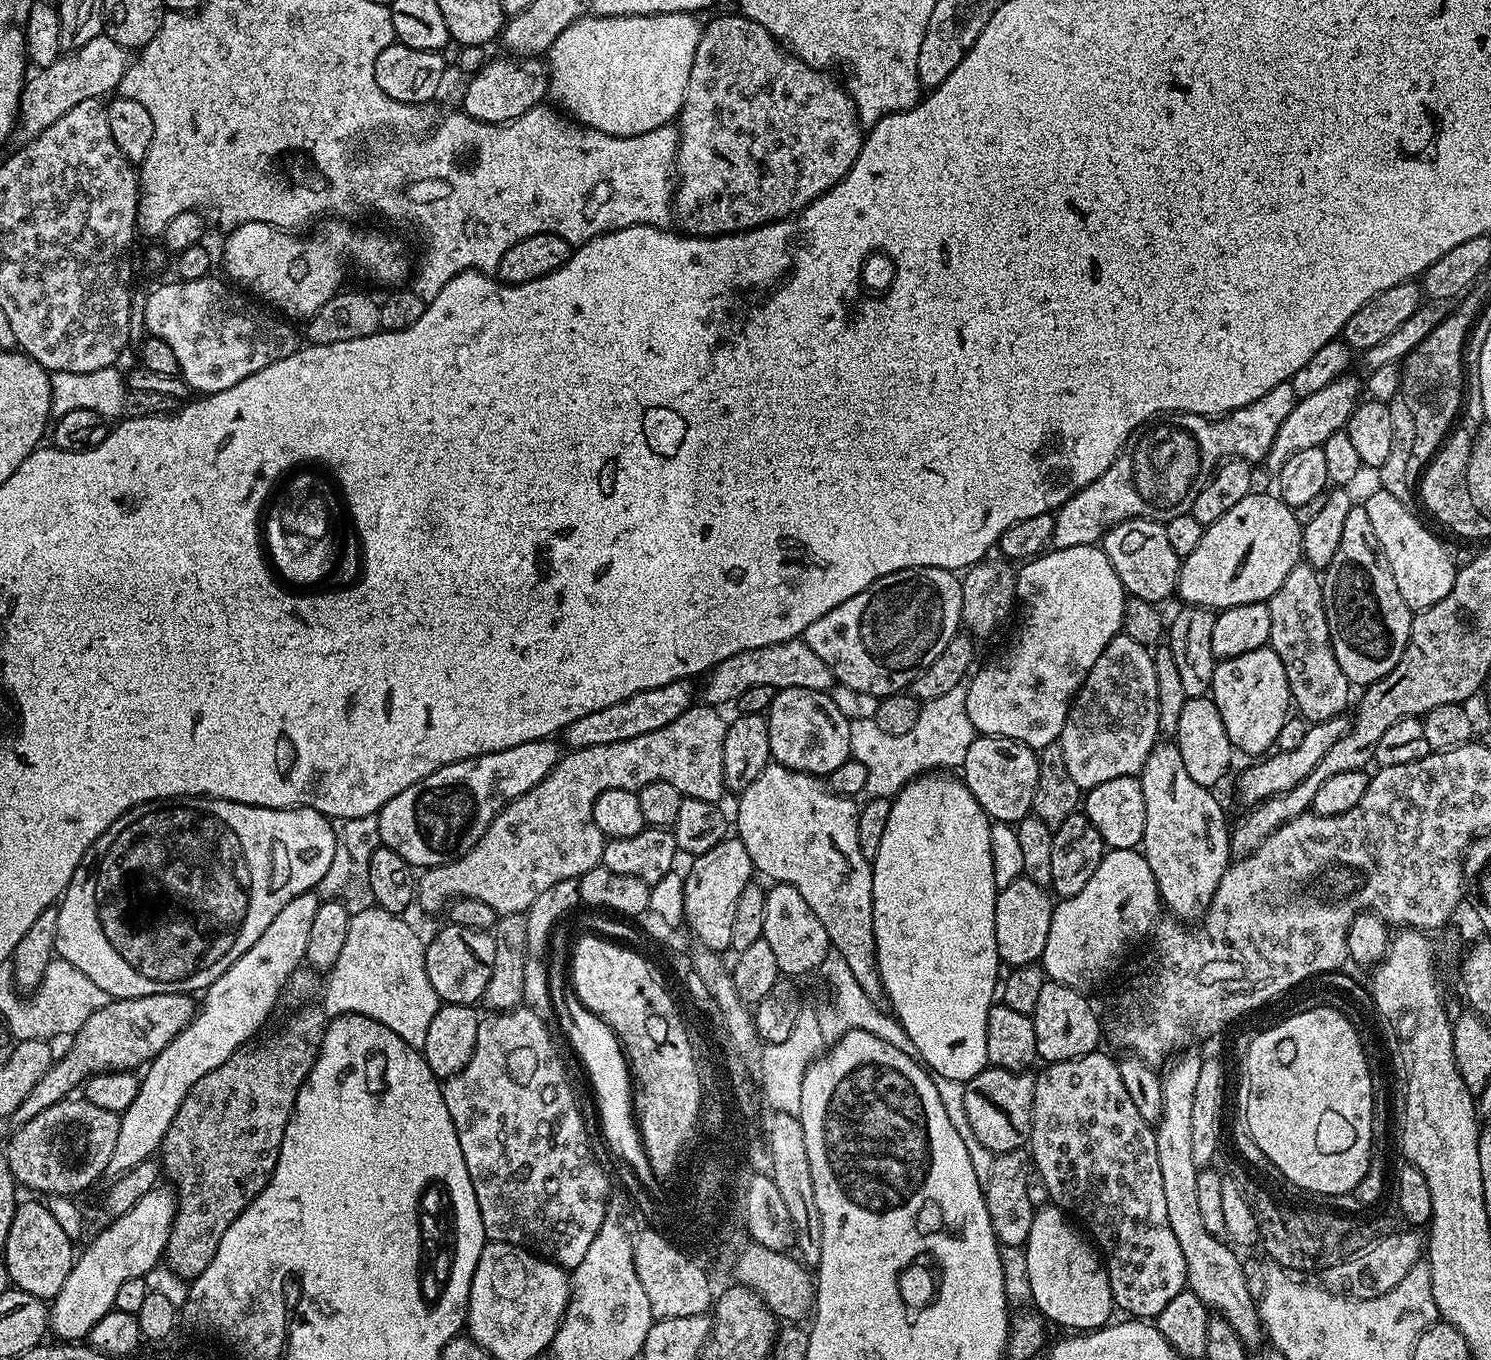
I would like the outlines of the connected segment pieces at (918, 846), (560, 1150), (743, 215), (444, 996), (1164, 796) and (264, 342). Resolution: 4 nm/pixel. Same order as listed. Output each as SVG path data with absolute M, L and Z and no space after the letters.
M921 774L910 781L892 800L886 831L882 834L876 858L871 861L874 882L874 938L884 996L892 1003L891 1011L899 1021L899 1027L909 1036L915 1055L935 1075L967 1082L973 1080L983 1068L989 1067L986 1054L986 1018L998 996L998 977L1001 975L1002 961L998 954L998 942L994 938L994 893L997 887L994 880L994 864L991 862L992 824L982 806L978 806L974 794L970 794L970 790L964 785L963 779L956 777L955 780L952 776L955 775Z
M529 1006L512 1008L508 1012L493 1012L485 1015L478 1026L478 1038L474 1042L474 1054L470 1062L458 1074L447 1077L442 1087L446 1098L446 1110L450 1110L450 1118L454 1122L454 1130L458 1130L458 1143L462 1145L462 1154L466 1158L466 1170L470 1170L470 1182L474 1182L474 1194L478 1198L478 1210L482 1214L482 1226L486 1230L489 1241L497 1240L503 1244L513 1244L526 1248L541 1258L547 1258L565 1270L571 1270L586 1258L586 1250L598 1234L604 1216L608 1213L608 1176L602 1165L596 1161L592 1148L588 1145L588 1128L584 1125L584 1116L576 1105L576 1096L572 1093L572 1084L564 1073L564 1064L556 1053L556 1044L544 1025L544 1020Z
M743 14L735 15L736 16L716 16L709 22L709 24L705 23L703 25L700 41L698 42L698 50L694 54L694 66L690 66L690 82L686 86L684 105L680 108L680 115L678 117L680 145L676 151L675 175L678 177L678 183L674 188L674 216L677 221L680 219L681 226L679 225L679 227L690 236L731 236L734 232L749 232L751 228L757 228L763 224L772 224L775 220L785 220L788 216L794 216L796 213L801 212L801 210L803 210L803 208L810 202L814 202L818 199L822 193L830 191L831 188L852 169L854 162L860 153L862 125L860 123L860 117L856 115L856 103L852 101L851 96L849 96L847 87L842 86L841 81L839 84L839 82L832 77L832 74L829 74L827 71L819 68L811 68L805 60L799 60L797 56L793 56L792 53L780 43L780 41L773 38L770 34L770 30L758 26L758 22L754 22L748 16Z
M445 923L443 927L432 941L427 941L424 949L430 986L434 986L434 994L438 994L443 1003L475 1005L483 1001L486 982L490 982L490 974L494 974L495 935L482 930L466 930L466 926L457 924Z
M1158 742L1150 750L1142 766L1139 777L1142 798L1146 798L1146 830L1142 841L1142 851L1156 884L1160 888L1163 907L1168 908L1173 917L1181 922L1199 921L1208 911L1210 902L1222 882L1222 874L1230 863L1230 823L1224 817L1224 808L1216 801L1216 792L1203 788L1182 763L1182 754L1174 742Z
M211 275L197 280L173 279L173 284L160 284L152 293L148 292L145 302L145 329L169 344L170 350L174 350L174 358L178 358L182 379L193 389L201 388L199 391L204 394L226 390L242 382L242 378L250 378L250 374L258 374L258 370L266 370L266 366L290 358L290 354L302 347L301 333L299 336L287 319L249 298L231 283L212 279Z

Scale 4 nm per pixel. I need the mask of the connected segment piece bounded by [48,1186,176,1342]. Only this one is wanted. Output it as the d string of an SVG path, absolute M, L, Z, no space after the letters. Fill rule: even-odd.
M160 1186L147 1192L135 1206L126 1210L126 1214L108 1222L112 1224L106 1225L88 1249L73 1259L62 1290L58 1290L50 1302L48 1322L53 1337L64 1342L83 1341L93 1326L115 1309L118 1286L130 1278L144 1278L149 1270L161 1263L176 1217L175 1195L165 1188Z

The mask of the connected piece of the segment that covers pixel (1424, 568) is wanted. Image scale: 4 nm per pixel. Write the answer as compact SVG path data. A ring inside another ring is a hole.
M1374 490L1369 494L1368 501L1363 501L1362 506L1366 510L1367 516L1370 517L1374 538L1378 538L1380 553L1388 563L1390 574L1394 574L1394 582L1398 585L1398 594L1402 594L1402 602L1406 602L1406 606L1413 610L1429 608L1434 606L1434 602L1442 602L1442 598L1446 598L1446 594L1450 594L1458 571L1458 564L1452 561L1452 556L1444 549L1443 542L1416 517L1415 511L1402 506L1393 494Z

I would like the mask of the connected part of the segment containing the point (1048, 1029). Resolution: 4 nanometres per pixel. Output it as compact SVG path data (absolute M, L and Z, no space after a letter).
M1048 980L1042 986L1038 1006L1032 1011L1034 1022L1034 1038L1036 1039L1036 1054L1041 1061L1057 1064L1074 1058L1082 1058L1086 1054L1097 1051L1101 1047L1102 1020L1092 1009L1085 993L1078 988L1071 988Z

